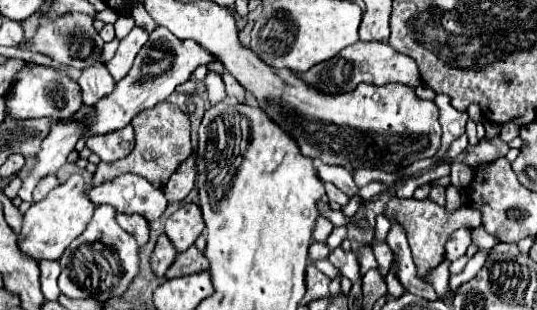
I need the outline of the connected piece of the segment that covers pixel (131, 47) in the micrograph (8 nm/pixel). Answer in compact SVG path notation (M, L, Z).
M135 26L129 35L121 39L114 57L105 63L105 67L109 69L109 73L113 75L115 81L119 81L119 79L123 79L123 75L127 75L127 71L131 69L135 57L147 43L148 38L148 33Z

